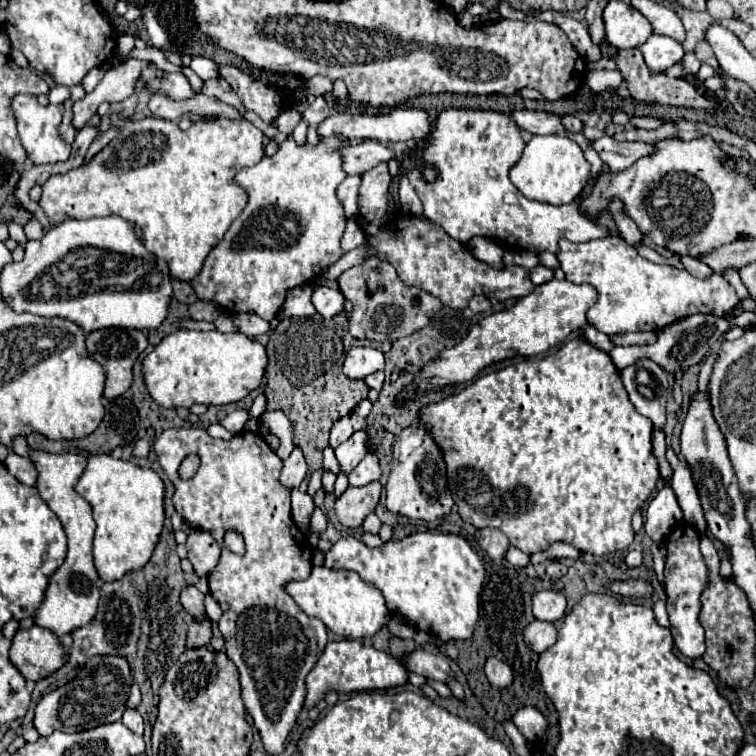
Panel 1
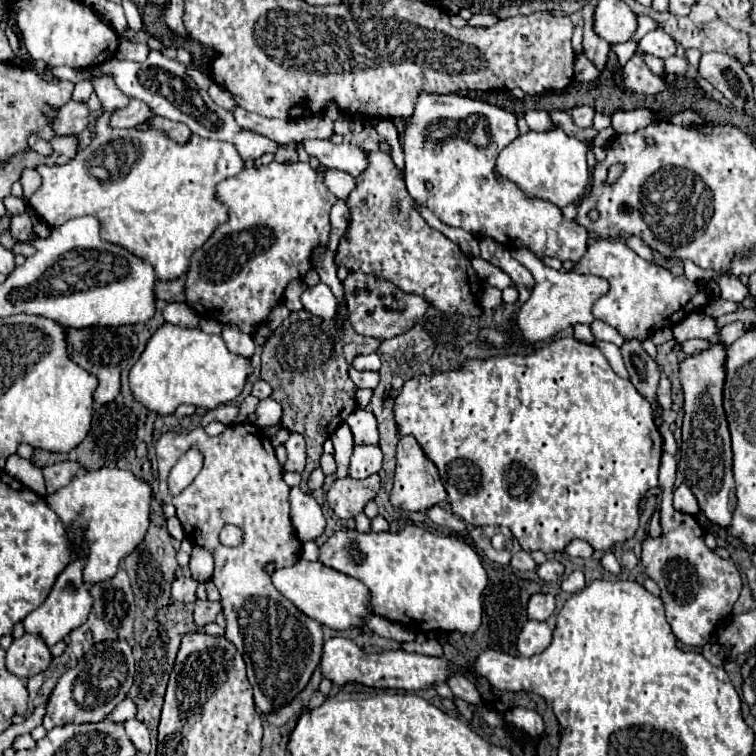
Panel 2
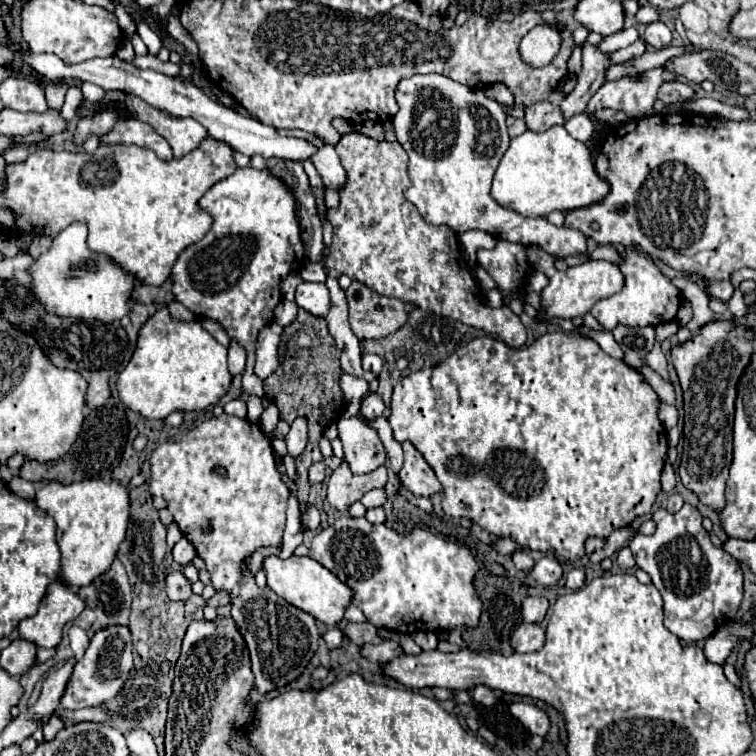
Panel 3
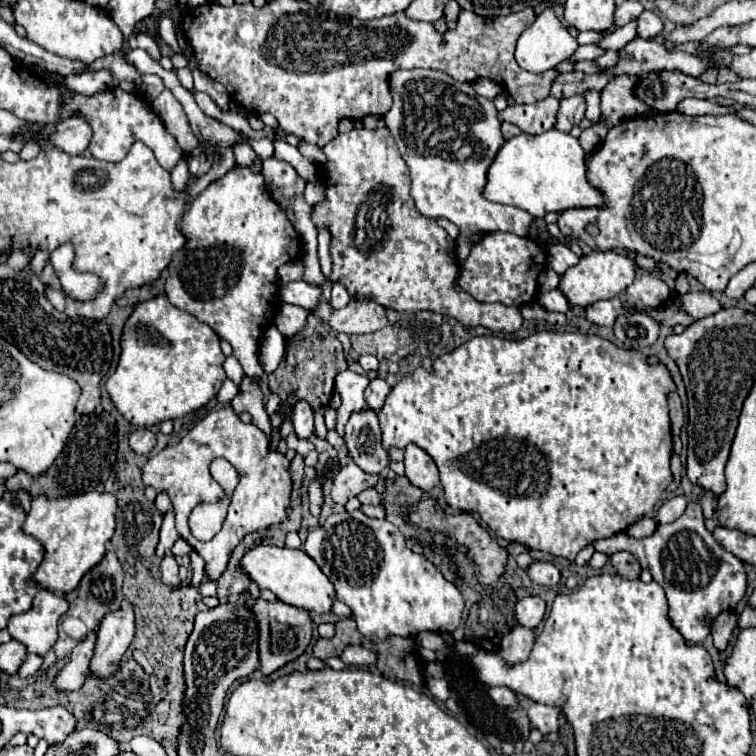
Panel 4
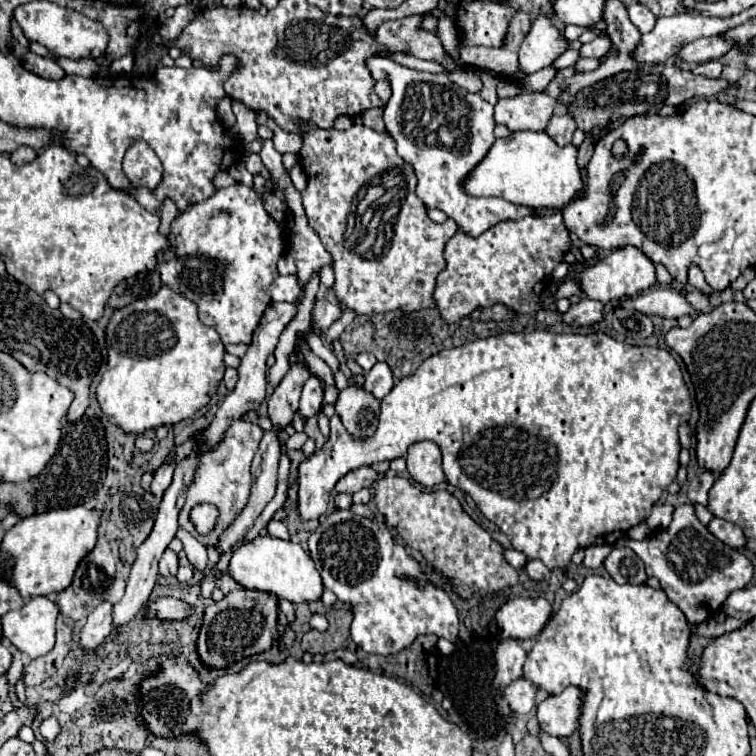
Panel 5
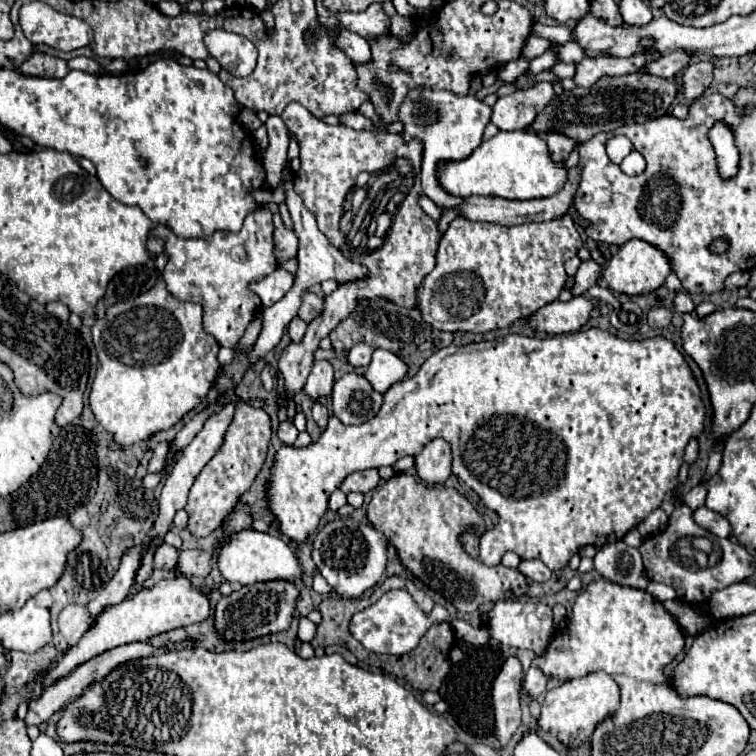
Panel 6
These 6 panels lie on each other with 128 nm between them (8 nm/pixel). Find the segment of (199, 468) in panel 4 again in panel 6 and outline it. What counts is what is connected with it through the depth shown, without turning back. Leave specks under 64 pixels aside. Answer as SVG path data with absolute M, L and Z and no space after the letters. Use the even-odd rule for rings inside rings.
M238 402L234 410L234 418L224 434L224 442L220 450L196 476L192 490L188 494L188 504L186 504L186 510L190 514L188 530L194 536L208 536L234 510L240 496L250 488L250 484L254 482L254 476L263 466L270 438L272 438L270 416L264 410L248 406L246 402Z

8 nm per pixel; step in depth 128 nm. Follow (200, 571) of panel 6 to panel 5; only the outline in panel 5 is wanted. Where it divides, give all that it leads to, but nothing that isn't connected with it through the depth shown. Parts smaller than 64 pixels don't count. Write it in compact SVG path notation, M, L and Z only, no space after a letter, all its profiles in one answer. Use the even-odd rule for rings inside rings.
M266 432L264 438L262 438L262 442L260 442L260 448L258 448L258 452L254 456L254 462L252 462L252 490L250 490L250 500L244 506L244 510L240 512L240 516L224 530L224 536L220 536L220 544L216 546L216 550L218 550L220 556L226 554L232 546L236 546L246 536L246 532L256 522L256 518L260 516L260 512L264 510L264 506L274 498L274 494L276 494L276 480L278 480L278 462L280 462L278 434L276 432Z

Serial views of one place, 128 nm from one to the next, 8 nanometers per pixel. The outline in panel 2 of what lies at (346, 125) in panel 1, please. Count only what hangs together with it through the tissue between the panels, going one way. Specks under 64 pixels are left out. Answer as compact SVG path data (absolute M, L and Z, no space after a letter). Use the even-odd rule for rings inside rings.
M236 108L232 114L240 126L256 130L280 144L296 144L308 138L330 138L334 128L334 122L326 114L298 120L268 120L246 112L244 108Z

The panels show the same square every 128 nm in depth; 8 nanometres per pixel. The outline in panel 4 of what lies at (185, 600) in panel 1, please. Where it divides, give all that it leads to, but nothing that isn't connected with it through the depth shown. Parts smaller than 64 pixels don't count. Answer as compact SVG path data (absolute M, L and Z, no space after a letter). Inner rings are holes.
M164 556L162 562L160 562L160 576L162 576L162 582L172 586L172 588L178 588L180 586L180 578L178 578L178 564L176 564L176 558L174 556Z

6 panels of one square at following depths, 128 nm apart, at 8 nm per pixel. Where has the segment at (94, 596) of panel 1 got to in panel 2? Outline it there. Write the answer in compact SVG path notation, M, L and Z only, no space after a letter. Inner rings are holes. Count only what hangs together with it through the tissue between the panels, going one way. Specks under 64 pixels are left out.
M58 462L58 464L52 464L52 466L46 466L44 468L44 480L46 480L46 488L48 488L48 494L56 492L58 488L62 488L64 484L68 484L72 480L72 476L76 472L80 472L80 464L76 462ZM82 556L76 558L74 562L70 562L70 564L66 566L66 570L56 578L56 584L52 586L46 602L44 602L40 608L36 608L34 612L30 612L30 614L24 618L24 622L22 622L24 628L26 628L26 632L42 636L42 640L44 640L48 646L54 646L56 642L64 640L74 628L78 628L80 624L84 624L86 616L88 616L90 610L92 610L92 602L94 602L94 600L92 600L92 596L90 596L90 592L88 592L86 582L82 580L82 566L84 566Z

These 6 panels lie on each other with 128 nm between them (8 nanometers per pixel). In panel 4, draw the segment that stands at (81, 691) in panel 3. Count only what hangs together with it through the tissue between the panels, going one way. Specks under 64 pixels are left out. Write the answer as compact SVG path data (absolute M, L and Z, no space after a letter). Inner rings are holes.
M134 606L104 616L98 628L98 642L94 648L94 658L90 660L90 670L104 678L114 674L132 638L134 638Z

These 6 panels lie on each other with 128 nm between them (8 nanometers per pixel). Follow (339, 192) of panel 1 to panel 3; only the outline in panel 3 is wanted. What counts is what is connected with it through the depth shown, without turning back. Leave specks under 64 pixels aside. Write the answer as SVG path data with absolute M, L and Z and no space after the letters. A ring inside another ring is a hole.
M324 144L316 152L316 156L310 156L310 160L316 166L318 174L322 176L322 182L324 182L326 188L340 190L346 184L346 172L344 172L344 168L340 164L340 158L334 152L334 146Z

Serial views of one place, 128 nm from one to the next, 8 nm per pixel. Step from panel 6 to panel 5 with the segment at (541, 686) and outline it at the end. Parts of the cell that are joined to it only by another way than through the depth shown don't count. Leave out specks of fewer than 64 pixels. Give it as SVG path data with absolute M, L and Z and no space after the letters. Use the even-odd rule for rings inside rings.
M516 680L512 682L510 686L504 688L504 700L508 702L508 706L518 714L518 716L524 716L528 714L534 704L536 704L536 686L530 682L530 680Z

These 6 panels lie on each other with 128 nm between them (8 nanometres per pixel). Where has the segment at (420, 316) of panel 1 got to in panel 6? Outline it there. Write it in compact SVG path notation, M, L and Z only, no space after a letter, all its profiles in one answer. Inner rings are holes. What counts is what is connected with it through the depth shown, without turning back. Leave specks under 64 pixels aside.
M304 292L304 300L302 300L302 306L300 306L300 312L298 316L306 322L314 320L318 316L318 312L322 310L322 298L312 294L312 292Z

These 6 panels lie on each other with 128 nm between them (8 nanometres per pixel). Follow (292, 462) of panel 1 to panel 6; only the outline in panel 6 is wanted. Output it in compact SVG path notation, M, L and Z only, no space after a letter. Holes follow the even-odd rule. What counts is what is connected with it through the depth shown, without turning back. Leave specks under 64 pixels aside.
M316 360L312 366L312 372L308 376L308 382L304 386L304 392L316 400L318 396L330 396L334 386L334 368L328 360Z

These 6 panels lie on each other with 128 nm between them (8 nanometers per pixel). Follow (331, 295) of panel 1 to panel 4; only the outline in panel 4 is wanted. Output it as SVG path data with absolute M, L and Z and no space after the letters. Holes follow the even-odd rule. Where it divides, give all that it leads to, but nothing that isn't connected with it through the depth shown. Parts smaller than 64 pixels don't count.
M304 280L300 282L292 282L292 284L284 284L280 286L280 300L286 304L296 304L302 306L306 310L314 310L318 300L320 300L320 288L312 286Z

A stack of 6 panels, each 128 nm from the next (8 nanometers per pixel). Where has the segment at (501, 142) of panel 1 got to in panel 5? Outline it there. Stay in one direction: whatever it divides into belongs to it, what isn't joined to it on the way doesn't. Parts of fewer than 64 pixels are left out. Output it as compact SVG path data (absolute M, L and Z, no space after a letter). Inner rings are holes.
M370 56L366 60L368 70L374 80L390 80L392 84L392 98L384 110L384 122L388 130L392 132L396 140L396 150L398 154L408 160L414 166L414 172L418 176L418 186L416 186L416 196L428 206L428 208L438 208L446 216L454 218L456 224L470 236L480 236L486 232L490 226L504 222L504 220L520 220L528 214L532 214L532 208L526 206L516 206L508 200L496 200L496 198L474 198L468 196L462 188L462 182L466 176L472 172L472 168L486 156L490 146L494 144L494 106L482 100L480 94L472 94L460 86L456 86L446 74L430 74L430 72L418 72L406 66L400 66L392 62L386 56Z

